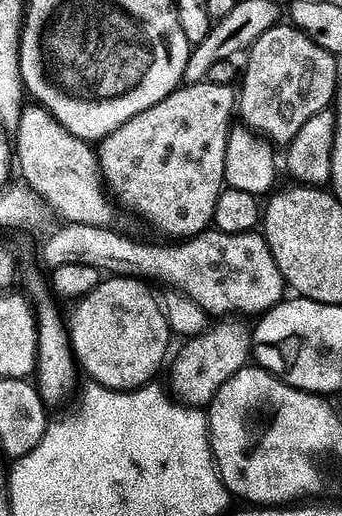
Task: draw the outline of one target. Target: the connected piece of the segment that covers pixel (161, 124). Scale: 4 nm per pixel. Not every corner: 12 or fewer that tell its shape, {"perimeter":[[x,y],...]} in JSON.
{"perimeter":[[181,87],[99,145],[169,237],[213,225],[239,93]]}

